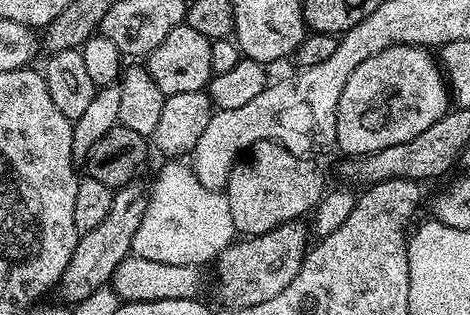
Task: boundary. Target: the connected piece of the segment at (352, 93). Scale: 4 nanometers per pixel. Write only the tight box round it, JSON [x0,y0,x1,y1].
[336,45,452,157]

